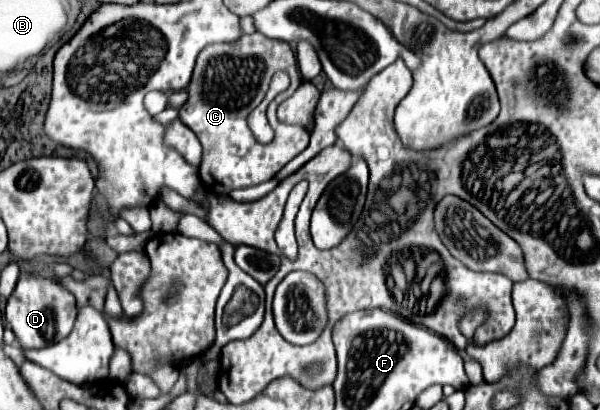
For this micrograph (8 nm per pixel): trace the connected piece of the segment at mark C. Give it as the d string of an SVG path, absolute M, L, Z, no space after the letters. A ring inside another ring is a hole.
M260 33L242 35L236 43L208 45L198 55L190 85L186 87L188 99L180 107L178 117L202 143L200 181L206 193L228 195L232 189L244 189L270 181L290 159L308 147L310 133L302 127L290 129L290 135L278 133L274 141L262 145L254 139L246 125L246 117L266 95L266 69L270 67L270 73L286 71L288 75L294 75L294 91L302 83L290 45L286 41L268 39Z

